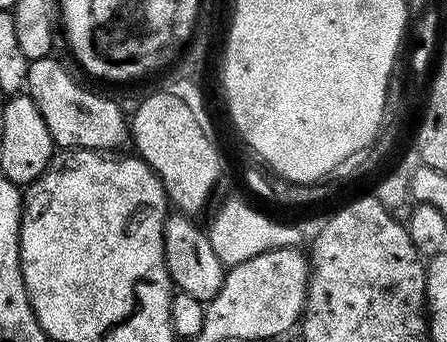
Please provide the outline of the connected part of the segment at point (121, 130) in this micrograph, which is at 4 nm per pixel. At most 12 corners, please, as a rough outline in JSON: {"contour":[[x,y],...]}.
{"contour":[[34,58],[27,94],[61,148],[109,152],[127,114]]}

